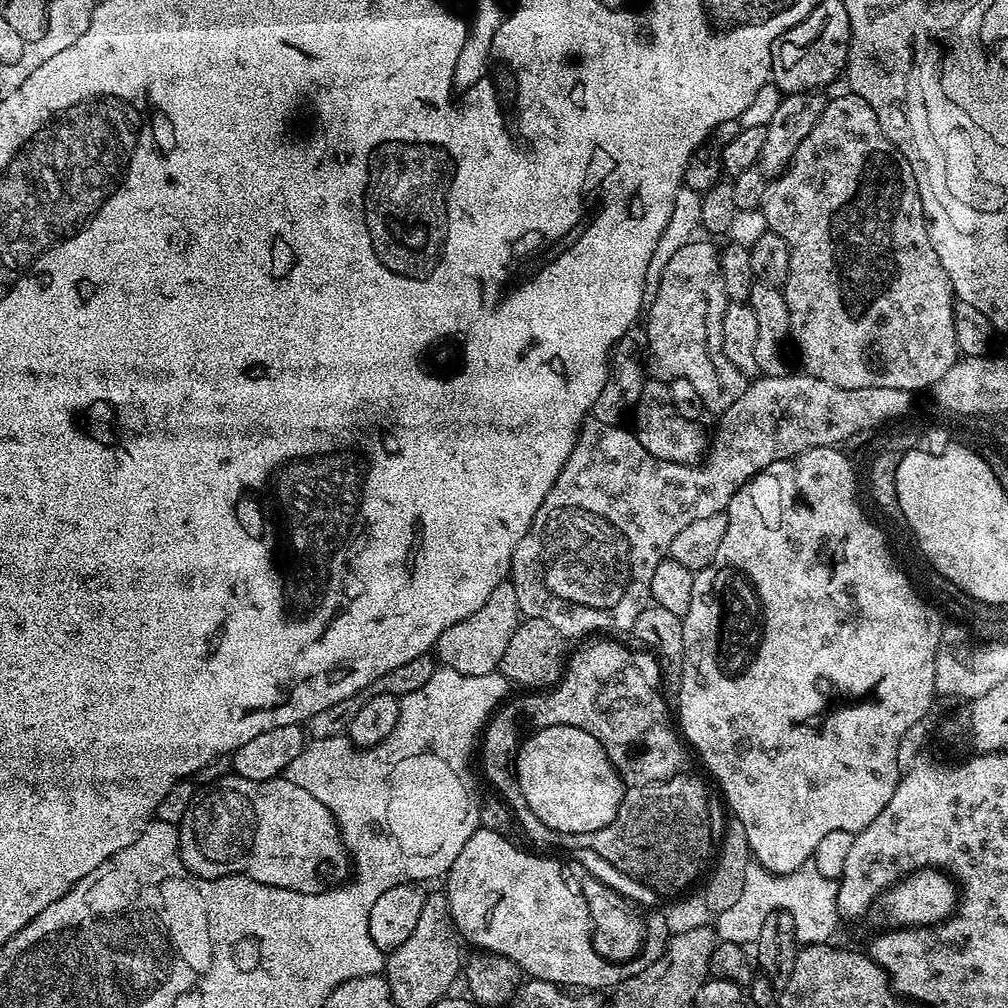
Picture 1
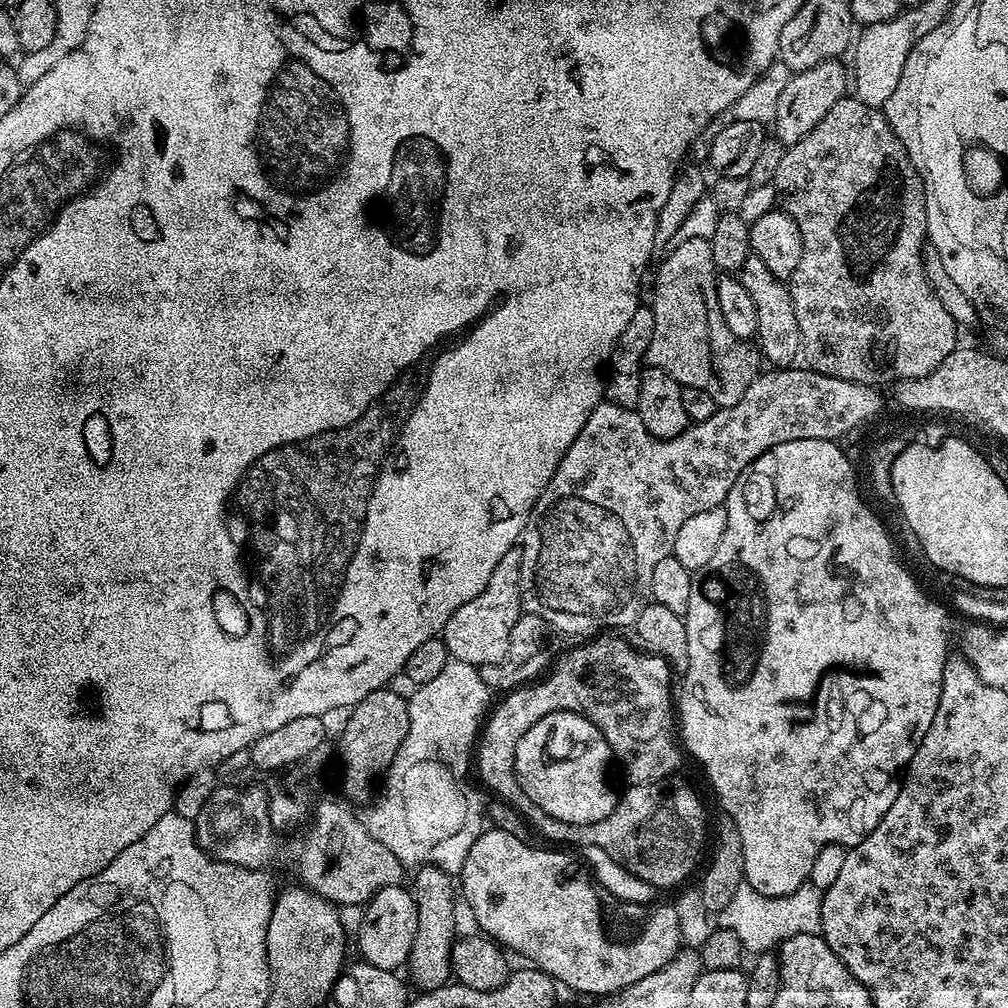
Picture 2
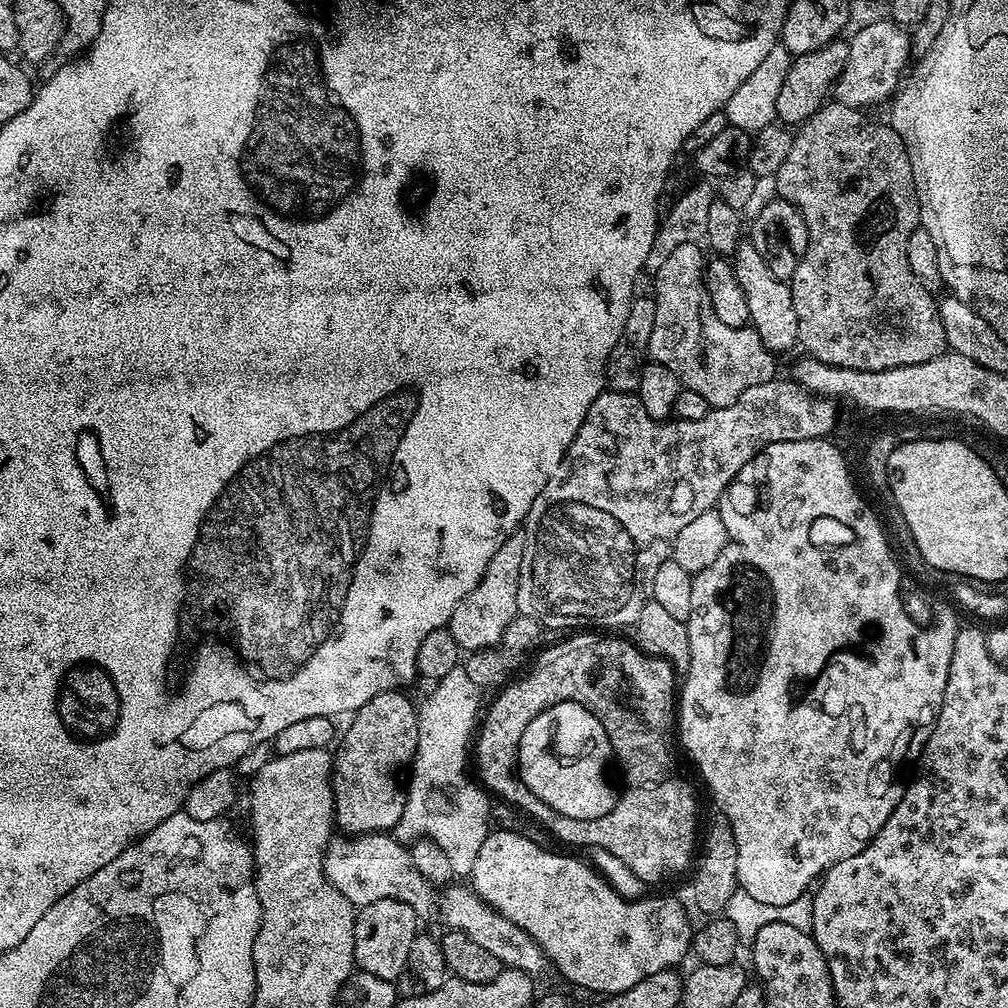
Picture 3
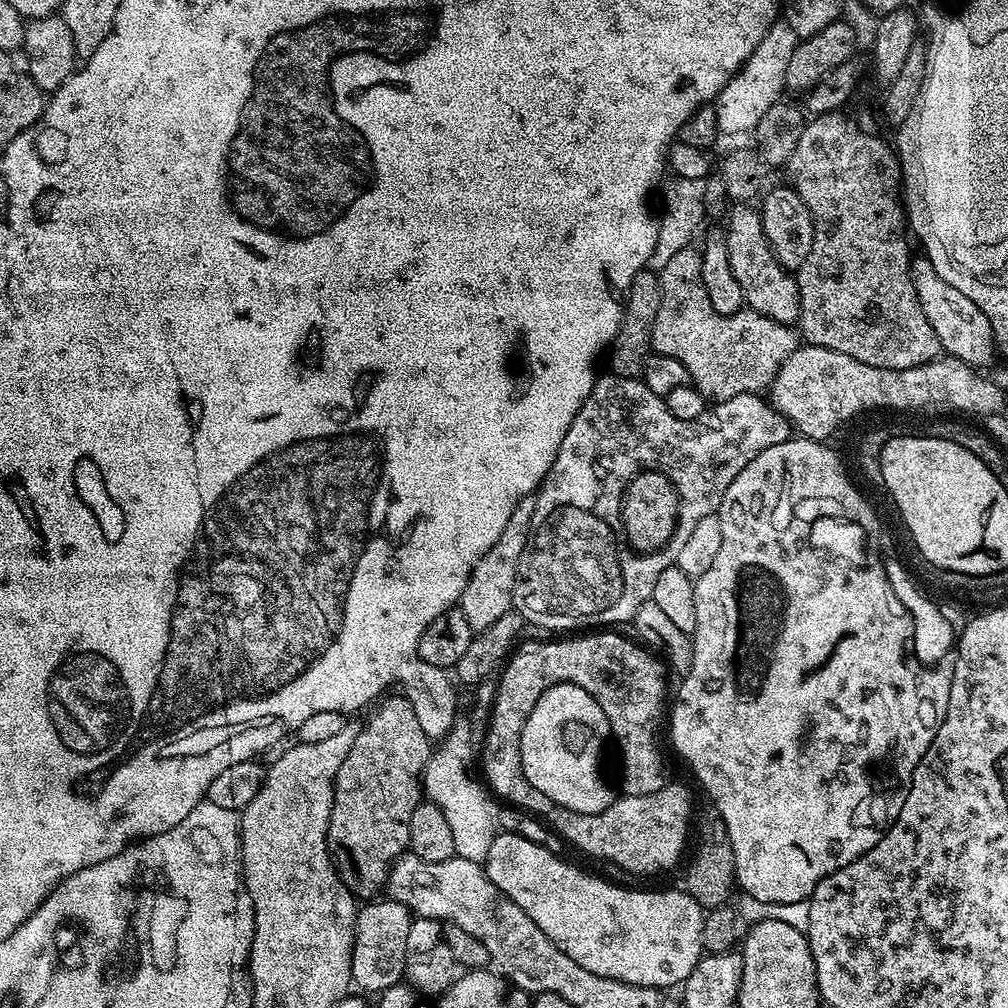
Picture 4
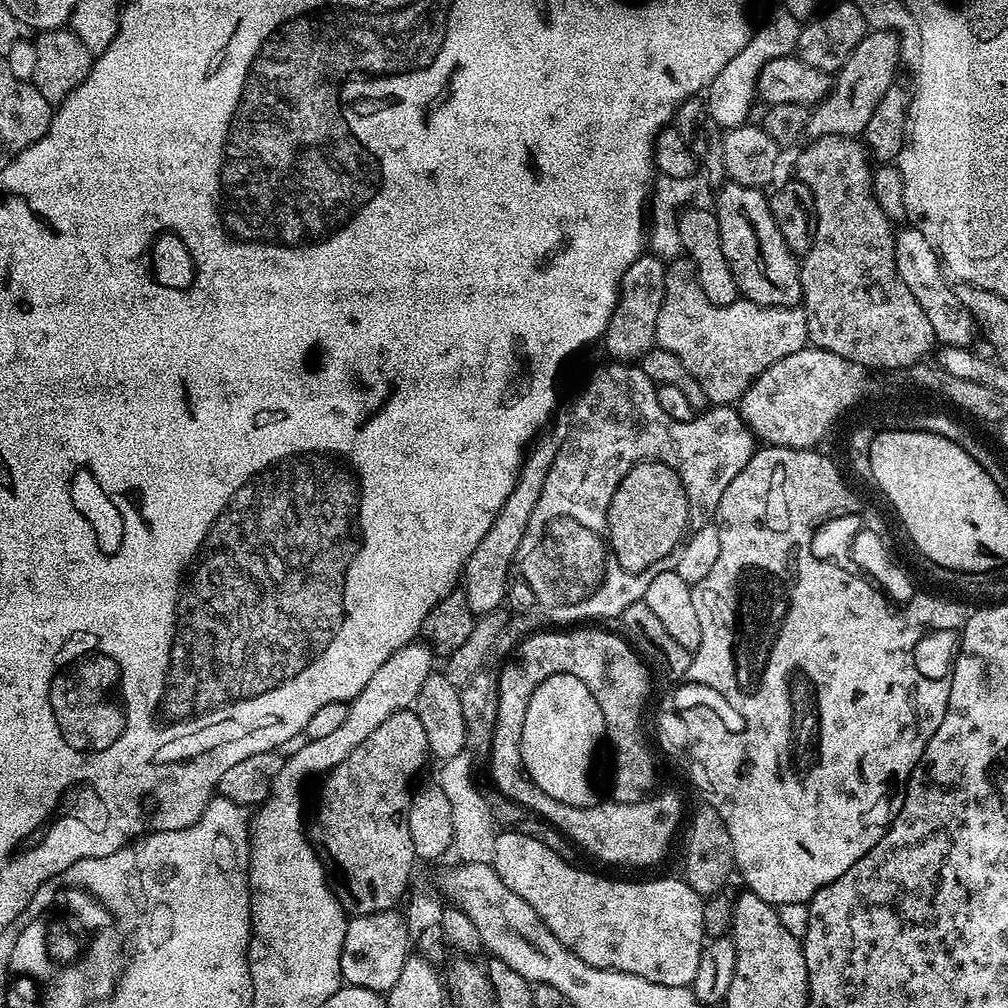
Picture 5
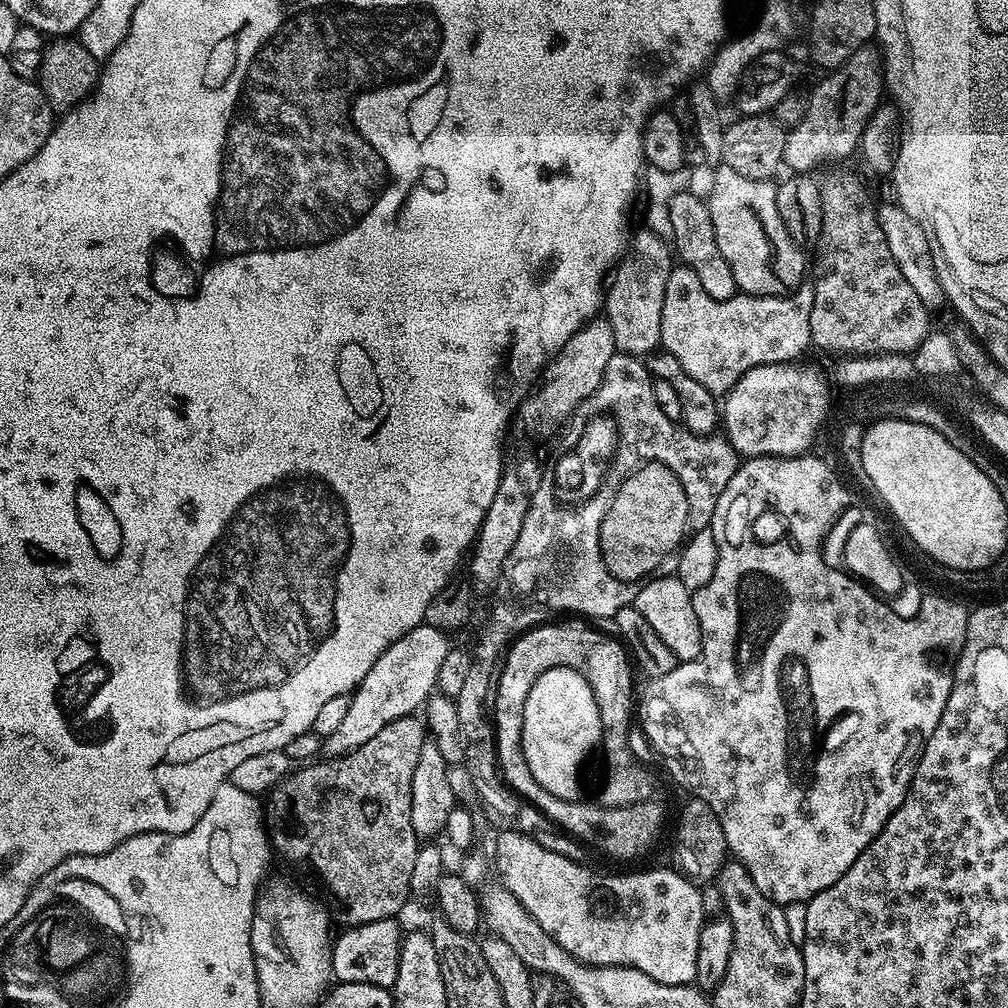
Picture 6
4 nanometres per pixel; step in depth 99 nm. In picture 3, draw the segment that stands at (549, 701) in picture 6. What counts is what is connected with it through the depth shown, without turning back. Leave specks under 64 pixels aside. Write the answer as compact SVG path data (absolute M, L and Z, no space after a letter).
M558 702L542 710L526 726L526 734L520 739L518 775L531 792L538 794L546 806L558 810L558 814L602 818L602 814L614 810L618 795L604 773L612 759L612 747L602 721L578 702Z

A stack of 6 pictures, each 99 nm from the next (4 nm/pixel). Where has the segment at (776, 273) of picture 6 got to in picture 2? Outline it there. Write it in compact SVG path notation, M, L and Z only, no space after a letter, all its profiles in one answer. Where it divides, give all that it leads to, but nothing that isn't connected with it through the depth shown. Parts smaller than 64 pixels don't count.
M750 255L738 273L742 286L750 294L754 302L754 310L758 314L758 330L754 340L758 345L758 351L765 361L768 360L773 369L791 368L801 359L800 331L798 330L798 314L794 314L794 302L792 301L792 289L787 283L774 274L770 274L762 263L762 258Z

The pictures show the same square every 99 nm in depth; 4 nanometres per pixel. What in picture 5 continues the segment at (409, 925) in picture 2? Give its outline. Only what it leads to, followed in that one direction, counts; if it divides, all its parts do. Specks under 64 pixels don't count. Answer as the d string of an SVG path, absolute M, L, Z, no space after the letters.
M399 911L352 916L346 930L346 942L342 946L340 974L343 983L353 988L365 988L371 992L386 994L392 989L394 982L398 982L402 966L409 955L407 922Z

